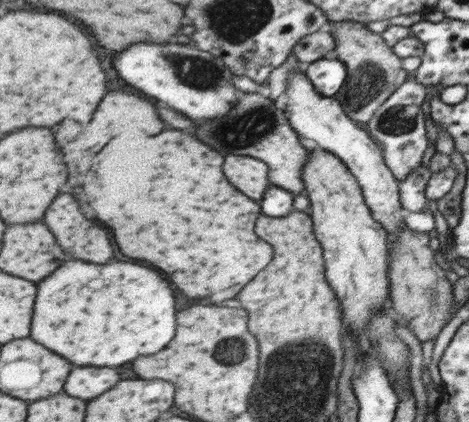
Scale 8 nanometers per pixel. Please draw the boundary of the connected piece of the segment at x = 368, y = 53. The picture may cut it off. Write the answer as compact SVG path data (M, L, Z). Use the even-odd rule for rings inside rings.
M330 21L329 24L332 25L330 33L335 40L336 58L346 65L348 73L342 88L335 94L336 100L354 122L365 126L372 118L373 112L409 79L409 76L402 67L402 59L394 54L381 34L370 32L361 23L353 21Z

